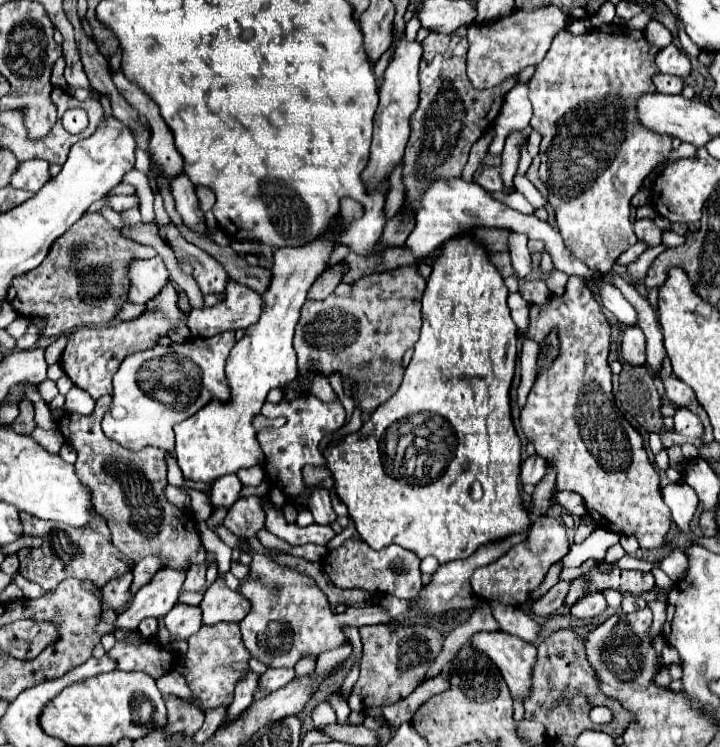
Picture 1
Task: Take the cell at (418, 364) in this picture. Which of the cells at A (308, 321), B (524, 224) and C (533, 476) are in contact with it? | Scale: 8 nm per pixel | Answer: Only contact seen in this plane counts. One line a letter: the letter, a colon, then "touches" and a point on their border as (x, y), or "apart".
A: touches (420, 314)
B: touches (453, 237)
C: touches (519, 475)

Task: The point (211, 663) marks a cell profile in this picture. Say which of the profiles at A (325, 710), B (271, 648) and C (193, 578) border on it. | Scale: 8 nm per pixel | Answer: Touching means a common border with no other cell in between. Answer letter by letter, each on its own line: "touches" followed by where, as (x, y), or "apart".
A: apart
B: touches (242, 641)
C: apart

